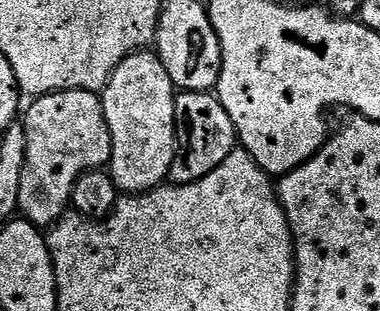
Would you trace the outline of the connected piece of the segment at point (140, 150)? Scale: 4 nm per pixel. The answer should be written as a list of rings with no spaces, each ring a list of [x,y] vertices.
[[[149,49],[130,53],[109,77],[101,98],[112,139],[112,159],[107,171],[118,192],[149,192],[168,178],[177,149],[176,94],[176,86],[162,61]]]

